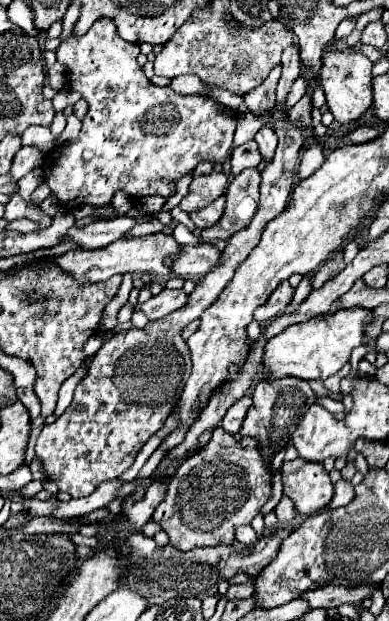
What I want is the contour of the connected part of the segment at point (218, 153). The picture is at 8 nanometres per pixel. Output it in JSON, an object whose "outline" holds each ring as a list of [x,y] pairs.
{"outline":[[[109,17],[97,19],[85,35],[69,37],[57,49],[57,61],[69,71],[69,87],[79,91],[89,103],[79,137],[67,147],[51,149],[43,163],[45,183],[65,209],[75,209],[79,205],[107,205],[117,191],[125,191],[131,199],[171,195],[177,179],[193,171],[201,161],[223,163],[227,159],[235,135],[235,111],[213,101],[211,97],[179,95],[171,87],[153,85],[139,67],[137,55],[139,45],[125,43],[117,35],[117,27]]]}

